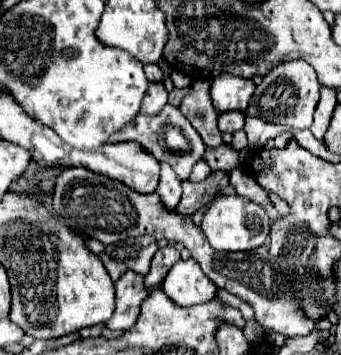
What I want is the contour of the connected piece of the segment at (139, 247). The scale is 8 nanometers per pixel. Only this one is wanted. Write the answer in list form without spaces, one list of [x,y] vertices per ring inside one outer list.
[[[147,234],[147,236],[139,236],[139,238],[127,238],[117,244],[109,244],[99,258],[115,282],[121,278],[121,274],[125,274],[127,268],[131,268],[139,274],[147,274],[149,262],[157,250],[159,250],[157,240],[149,238],[149,234]]]

